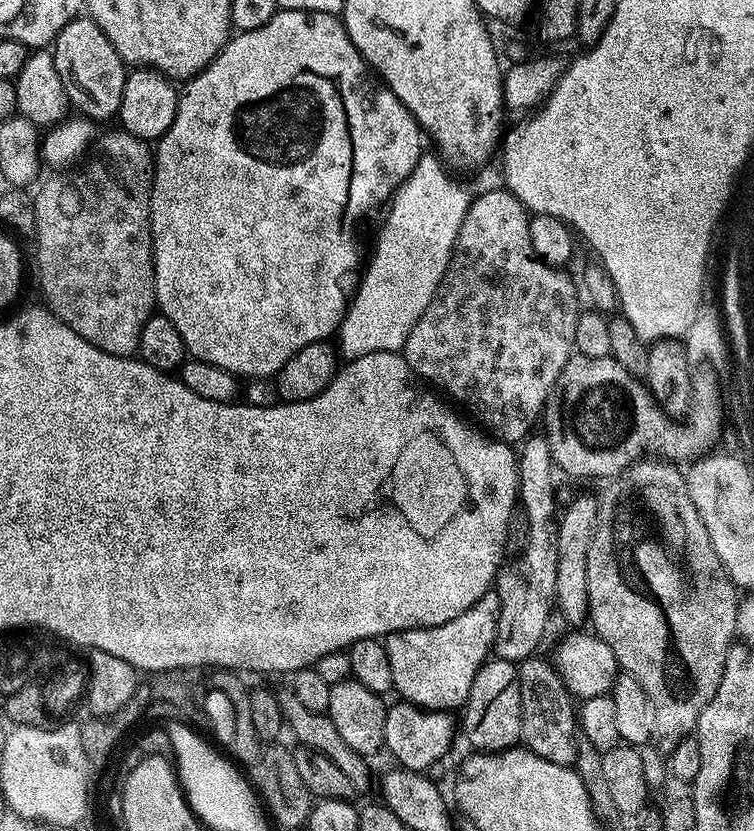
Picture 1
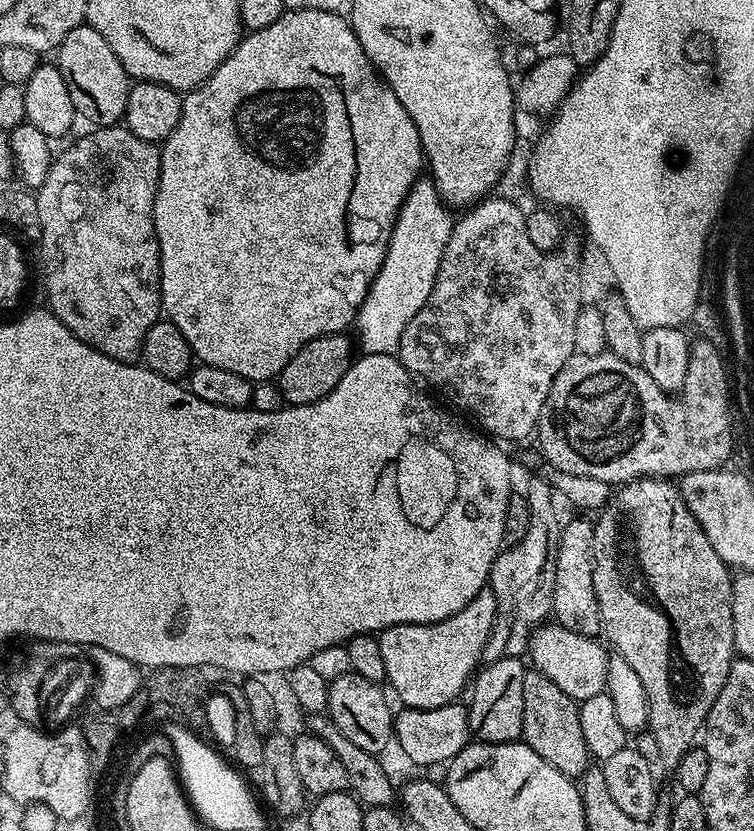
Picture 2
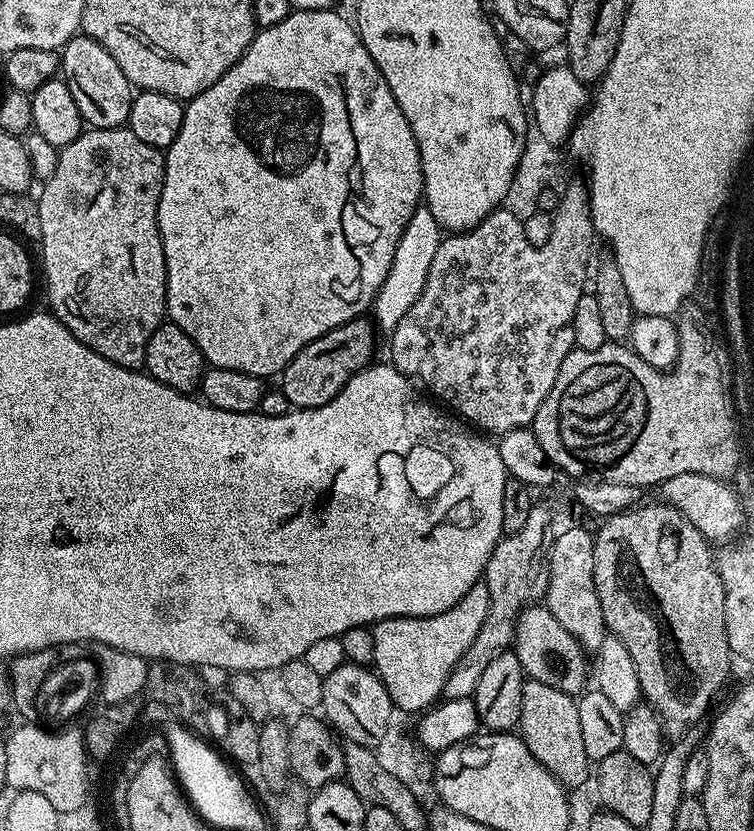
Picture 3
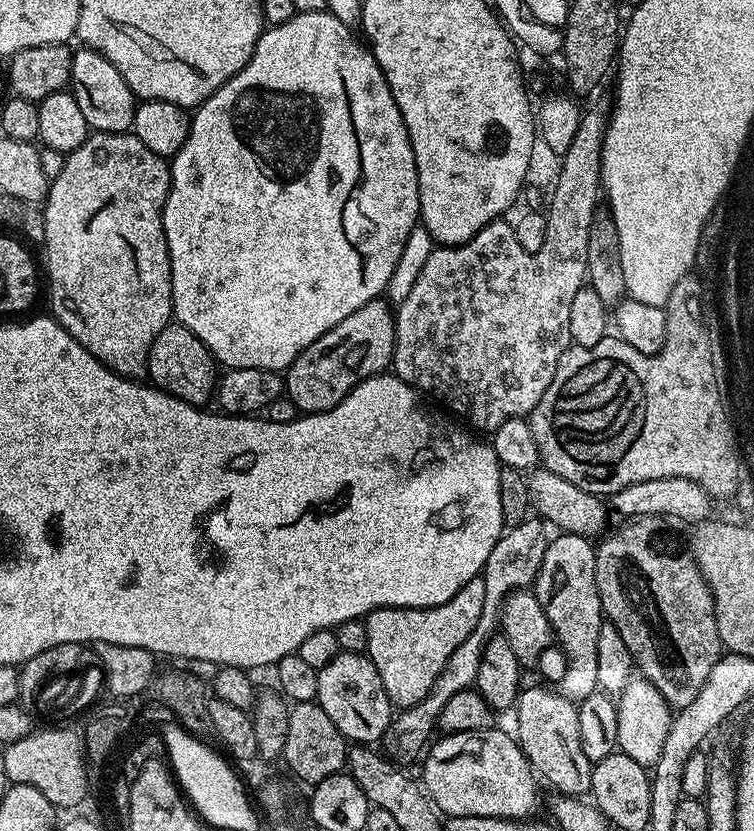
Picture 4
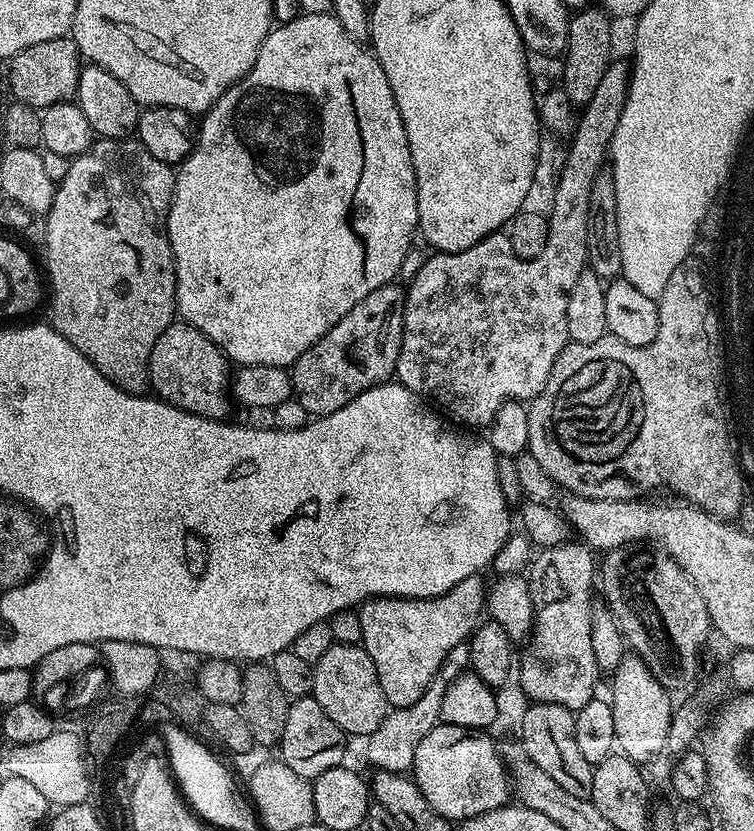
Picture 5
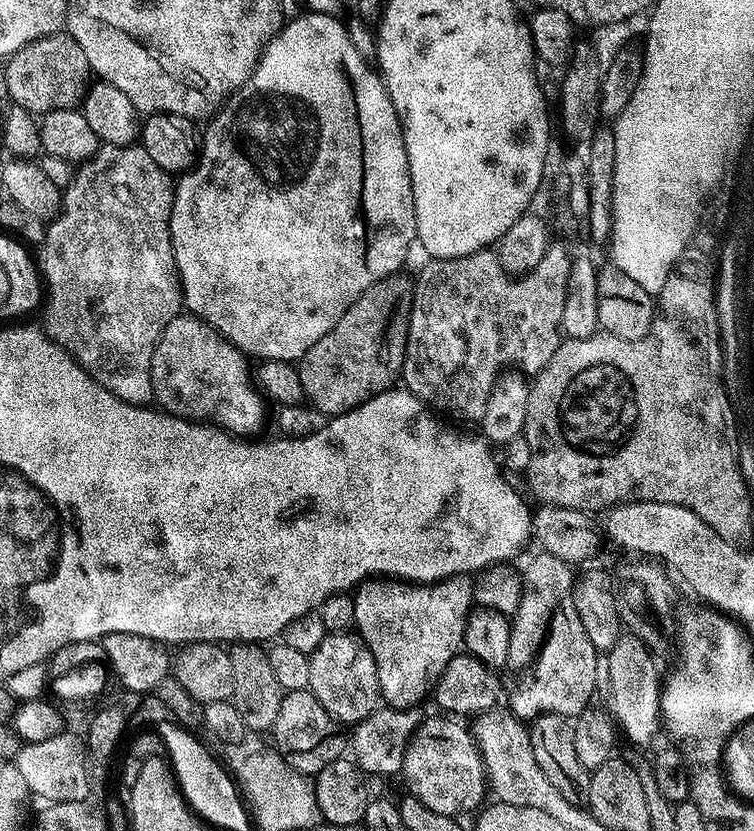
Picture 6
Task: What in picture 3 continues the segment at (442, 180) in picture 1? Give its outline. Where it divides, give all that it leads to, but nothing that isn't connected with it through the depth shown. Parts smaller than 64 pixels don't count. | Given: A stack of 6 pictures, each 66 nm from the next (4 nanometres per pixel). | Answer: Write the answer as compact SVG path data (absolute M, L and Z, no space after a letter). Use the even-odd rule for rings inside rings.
M428 206L417 207L412 213L407 226L404 228L402 238L398 242L398 250L394 254L394 262L386 274L380 287L380 293L374 301L376 320L386 330L396 329L402 318L422 294L426 280L430 274L430 264L434 262L434 254L442 239L442 227L436 220L435 214Z

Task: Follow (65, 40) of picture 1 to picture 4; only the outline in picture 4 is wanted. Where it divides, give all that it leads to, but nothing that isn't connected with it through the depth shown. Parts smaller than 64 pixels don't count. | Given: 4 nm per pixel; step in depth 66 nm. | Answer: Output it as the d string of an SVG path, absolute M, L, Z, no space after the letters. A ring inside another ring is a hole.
M77 47L72 54L70 91L82 109L89 129L98 132L127 132L134 122L138 97L126 86L126 78L104 56L93 48Z

